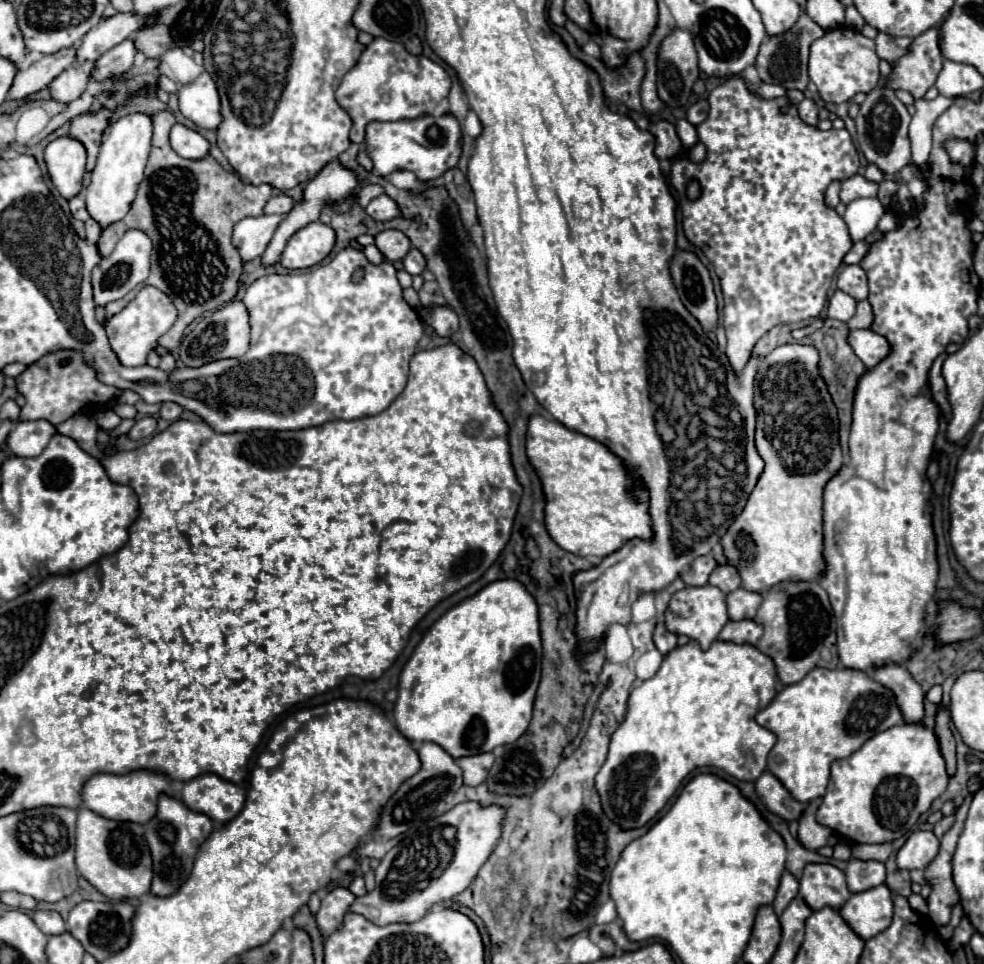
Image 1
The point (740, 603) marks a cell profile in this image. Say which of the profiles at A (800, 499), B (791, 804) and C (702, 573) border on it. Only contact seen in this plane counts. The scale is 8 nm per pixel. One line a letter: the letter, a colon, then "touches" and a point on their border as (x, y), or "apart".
A: touches (750, 590)
B: apart
C: apart

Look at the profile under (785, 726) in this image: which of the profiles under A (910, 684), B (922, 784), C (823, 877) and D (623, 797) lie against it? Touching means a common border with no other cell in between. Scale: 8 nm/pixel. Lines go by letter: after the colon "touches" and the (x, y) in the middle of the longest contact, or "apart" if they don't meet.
A: touches (891, 690)
B: touches (856, 750)
C: apart
D: touches (767, 728)

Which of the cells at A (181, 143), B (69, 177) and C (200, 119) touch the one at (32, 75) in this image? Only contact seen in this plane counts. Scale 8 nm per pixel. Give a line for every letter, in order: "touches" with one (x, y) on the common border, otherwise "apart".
A: apart
B: apart
C: apart

